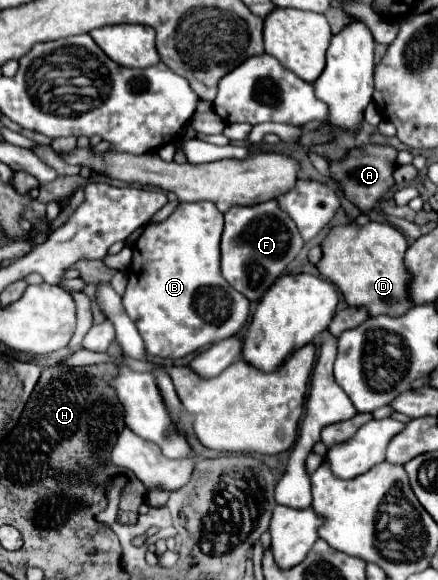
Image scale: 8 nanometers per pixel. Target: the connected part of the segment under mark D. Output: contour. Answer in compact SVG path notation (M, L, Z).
M348 222L344 226L334 226L322 240L322 260L316 264L316 268L326 280L334 282L342 290L350 306L366 306L370 310L370 316L400 316L412 306L406 298L406 248L406 238L392 226L384 226L378 222L358 226L356 222Z

